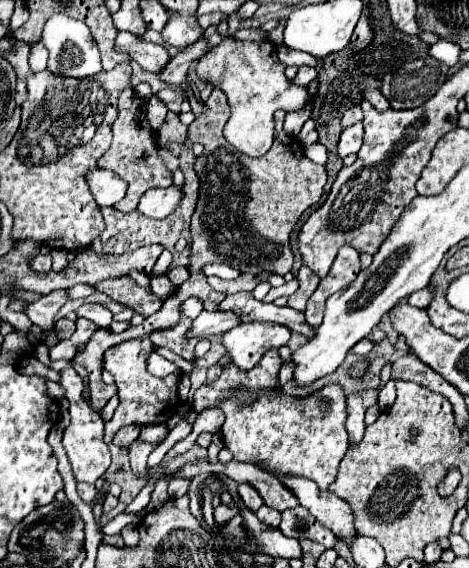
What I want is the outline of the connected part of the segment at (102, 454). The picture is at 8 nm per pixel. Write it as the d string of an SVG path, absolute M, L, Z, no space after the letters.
M65 368L63 370L63 378L61 378L61 386L65 388L65 398L69 400L69 412L71 412L71 424L69 428L65 428L63 434L63 446L67 450L67 456L71 460L73 466L73 474L77 478L77 482L95 482L99 480L107 468L111 466L111 452L109 446L103 440L103 428L105 422L101 418L101 414L97 410L93 410L89 406L89 402L83 400L83 378L75 372L75 368Z

